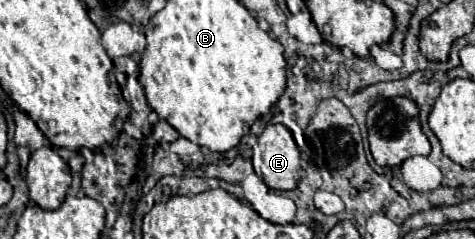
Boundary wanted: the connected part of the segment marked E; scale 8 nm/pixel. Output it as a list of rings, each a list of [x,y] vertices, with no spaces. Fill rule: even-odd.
[[[268,125],[252,147],[253,169],[270,189],[290,191],[300,181],[300,151],[284,125]]]

